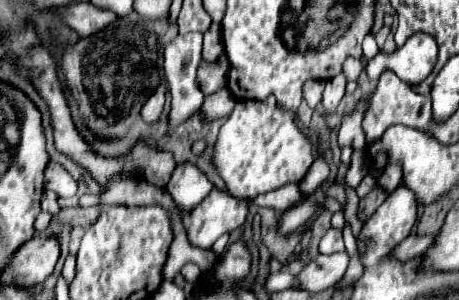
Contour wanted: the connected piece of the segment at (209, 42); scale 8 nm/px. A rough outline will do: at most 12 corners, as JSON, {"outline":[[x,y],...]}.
{"outline":[[221,25],[203,35],[203,57],[223,53]]}

